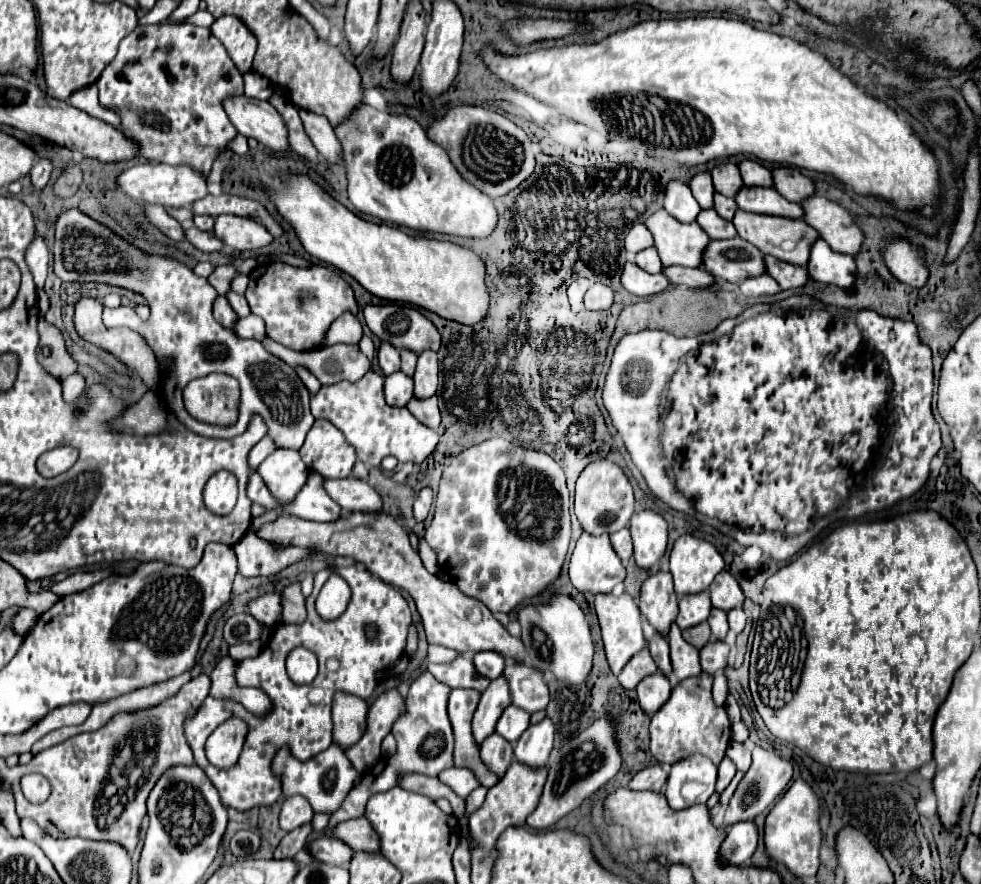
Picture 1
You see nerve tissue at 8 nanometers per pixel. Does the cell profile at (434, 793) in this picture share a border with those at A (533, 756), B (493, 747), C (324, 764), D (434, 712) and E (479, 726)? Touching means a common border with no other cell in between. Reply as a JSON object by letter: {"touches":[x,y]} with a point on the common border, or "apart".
{"A":"apart","B":"apart","C":"apart","D":{"touches":[417,773]},"E":"apart"}

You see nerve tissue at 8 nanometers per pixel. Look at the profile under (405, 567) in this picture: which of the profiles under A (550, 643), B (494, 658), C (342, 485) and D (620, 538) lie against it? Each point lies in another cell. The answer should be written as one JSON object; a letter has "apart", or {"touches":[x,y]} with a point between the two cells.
{"A":{"touches":[524,648]},"B":{"touches":[492,651]},"C":{"touches":[362,511]},"D":"apart"}

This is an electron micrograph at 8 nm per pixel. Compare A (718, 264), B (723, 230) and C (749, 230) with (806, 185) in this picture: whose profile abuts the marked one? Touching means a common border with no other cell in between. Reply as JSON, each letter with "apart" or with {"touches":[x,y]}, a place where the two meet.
{"A":"apart","B":"apart","C":"apart"}

